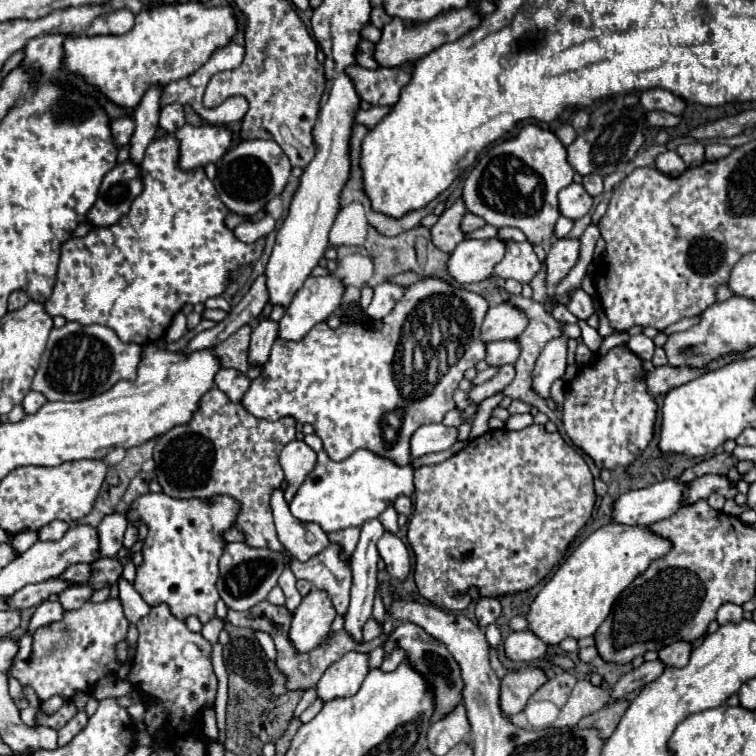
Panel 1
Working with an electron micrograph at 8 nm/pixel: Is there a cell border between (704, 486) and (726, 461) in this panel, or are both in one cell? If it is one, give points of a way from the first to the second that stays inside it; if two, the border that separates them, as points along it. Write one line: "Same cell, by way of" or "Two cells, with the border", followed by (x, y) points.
Two cells, with the border (687, 483), (689, 483), (691, 479), (696, 479), (700, 476), (705, 476), (708, 474), (726, 477)

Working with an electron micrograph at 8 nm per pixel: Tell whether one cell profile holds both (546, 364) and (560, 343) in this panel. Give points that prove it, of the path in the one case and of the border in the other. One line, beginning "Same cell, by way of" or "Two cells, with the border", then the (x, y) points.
Same cell, by way of (551, 354)

